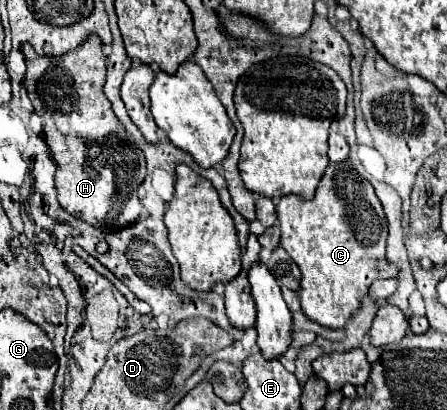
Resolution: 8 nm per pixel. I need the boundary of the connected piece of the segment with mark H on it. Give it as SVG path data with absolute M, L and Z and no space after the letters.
M92 34L78 50L68 52L58 58L38 56L30 44L22 44L22 52L26 56L26 88L28 96L34 104L34 112L44 120L44 136L50 148L50 154L58 166L56 170L56 190L60 206L72 214L88 222L90 226L102 232L116 232L124 226L136 222L142 214L142 204L138 200L138 186L146 176L144 154L132 144L132 138L118 122L116 114L110 108L110 102L104 98L104 82L106 82L106 56L102 54L102 42L96 34Z

